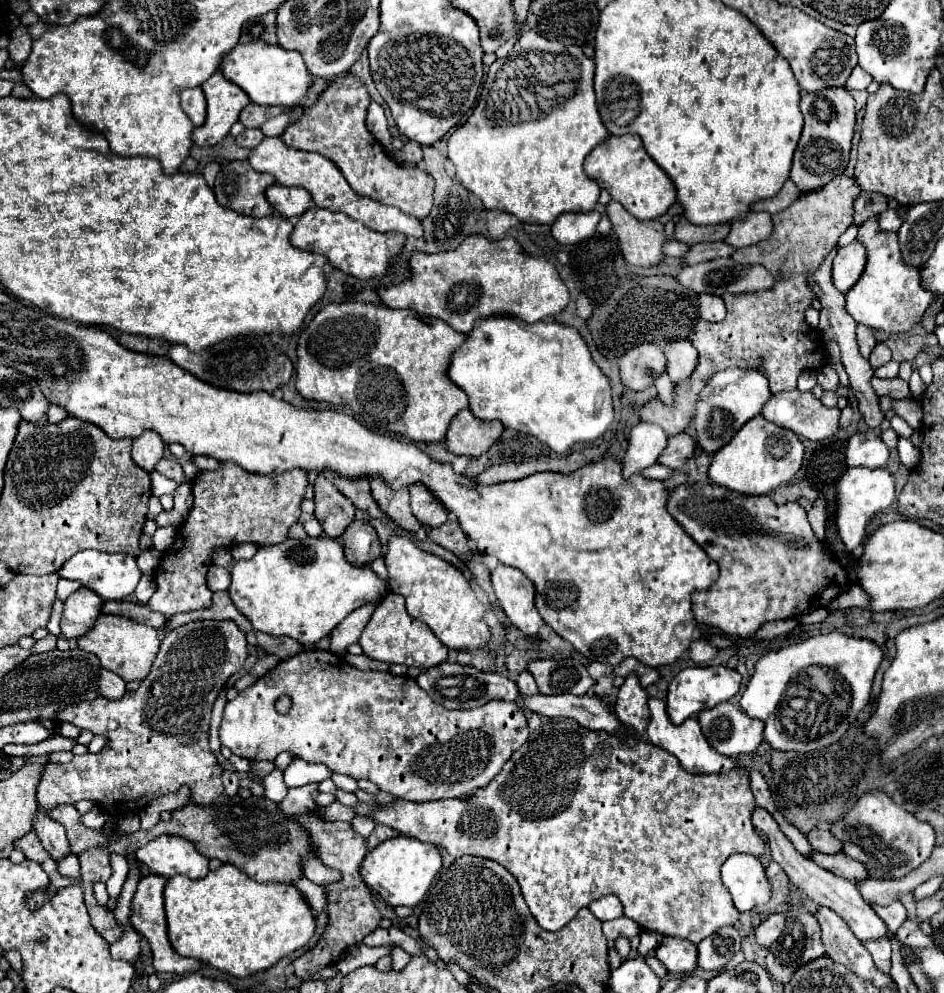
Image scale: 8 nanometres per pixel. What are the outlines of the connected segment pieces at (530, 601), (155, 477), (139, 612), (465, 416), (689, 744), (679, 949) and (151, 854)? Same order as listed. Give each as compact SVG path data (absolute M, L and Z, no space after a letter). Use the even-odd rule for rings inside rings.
M498 564L492 570L492 586L512 626L524 634L538 634L544 620L534 608L534 584L520 570Z
M155 470L150 473L151 494L160 497L165 494L172 494L178 487L178 483L159 474Z
M124 600L122 602L106 602L104 614L118 614L118 616L124 616L128 620L154 626L158 630L164 630L166 622L168 622L168 618L164 614L148 610L146 604L132 604L132 602L124 602Z
M466 408L456 414L454 422L446 434L446 448L452 454L482 456L502 434L504 426L500 422L484 422L472 416Z
M650 698L648 700L648 708L650 708L650 724L646 728L646 736L648 740L674 754L680 764L688 770L688 772L694 772L694 774L722 774L722 772L730 772L736 768L736 764L730 760L730 758L724 758L720 754L716 754L716 750L712 750L712 746L706 742L706 738L702 736L702 730L700 730L700 722L698 718L688 718L686 722L682 722L680 726L674 726L670 720L668 720L668 714L666 714L666 706L662 700L658 698Z
M664 936L662 944L656 948L656 958L672 974L690 974L696 970L696 946L684 938Z
M162 836L136 850L136 858L152 872L164 878L186 874L188 878L204 878L208 874L208 858L200 854L188 840L178 836Z

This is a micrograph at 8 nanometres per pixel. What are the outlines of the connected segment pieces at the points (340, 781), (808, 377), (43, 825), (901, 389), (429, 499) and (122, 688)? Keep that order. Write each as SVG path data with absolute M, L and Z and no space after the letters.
M332 774L332 782L340 790L346 790L346 792L356 792L358 790L358 782L352 776L346 776L346 774Z
M804 370L798 378L798 390L812 390L816 386L816 370Z
M38 812L36 814L36 820L34 820L34 830L40 836L42 846L46 848L46 852L56 862L62 860L62 858L66 858L68 854L72 854L70 842L68 842L68 836L66 836L66 830L64 830L64 826L60 826L60 822L50 820L48 816L44 816L42 812Z
M872 378L872 386L876 390L878 396L890 396L894 400L904 400L910 396L908 384L900 378L892 378L892 380L880 380L880 378Z
M424 484L410 486L410 496L412 496L412 512L422 526L438 528L448 520L448 512L444 510L444 506L440 506L440 502L432 496L432 492Z
M100 670L100 696L104 698L120 698L126 692L126 682L108 672L108 670Z

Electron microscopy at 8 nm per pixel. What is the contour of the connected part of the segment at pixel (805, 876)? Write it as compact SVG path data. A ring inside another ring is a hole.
M756 808L754 810L754 816L752 816L752 824L756 830L760 830L766 838L768 838L768 846L770 846L770 852L772 852L772 858L782 866L782 870L788 874L788 878L796 884L796 888L808 896L814 904L822 904L822 906L828 906L832 908L838 916L844 918L844 922L852 928L854 936L858 940L870 940L870 938L888 938L886 934L886 924L882 922L882 918L872 910L872 906L868 902L864 902L860 890L858 890L858 884L850 882L850 880L844 880L844 878L836 878L832 872L820 868L818 864L814 864L810 858L804 858L800 852L796 852L796 848L792 846L792 842L788 842L788 838L784 838L784 834L780 832L778 824L774 822L774 818L764 812L762 808Z

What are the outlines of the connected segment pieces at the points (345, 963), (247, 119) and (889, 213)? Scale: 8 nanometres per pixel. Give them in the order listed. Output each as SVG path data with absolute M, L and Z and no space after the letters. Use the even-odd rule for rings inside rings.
M356 944L338 962L338 970L340 970L340 974L350 974L352 970L356 970L360 966L376 964L378 958L388 956L392 950L394 950L394 944L386 944L386 946L378 946L378 948L368 948L364 944Z
M250 104L248 108L242 110L240 114L240 122L246 128L260 128L268 118L282 114L284 108L282 106L260 106L260 104Z
M888 208L884 212L878 214L878 226L884 230L884 232L896 232L900 228L902 220L898 216L898 212L894 208Z

